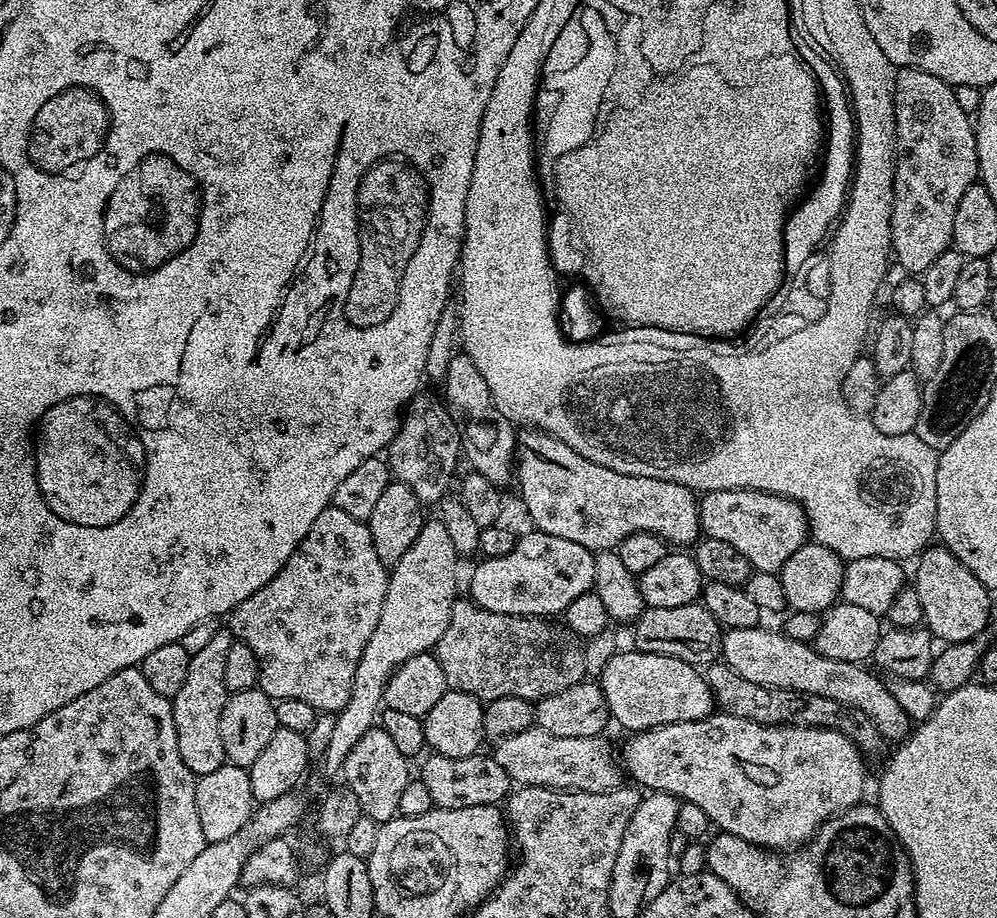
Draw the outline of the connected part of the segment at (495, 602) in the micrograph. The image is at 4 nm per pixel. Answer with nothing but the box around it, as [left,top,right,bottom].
[472,530,596,618]

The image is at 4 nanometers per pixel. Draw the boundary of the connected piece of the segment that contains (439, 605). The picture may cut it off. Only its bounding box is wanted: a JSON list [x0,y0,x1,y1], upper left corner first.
[322,519,458,769]

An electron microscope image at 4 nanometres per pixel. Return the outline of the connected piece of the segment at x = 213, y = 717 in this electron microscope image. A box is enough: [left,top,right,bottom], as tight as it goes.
[171,626,233,778]

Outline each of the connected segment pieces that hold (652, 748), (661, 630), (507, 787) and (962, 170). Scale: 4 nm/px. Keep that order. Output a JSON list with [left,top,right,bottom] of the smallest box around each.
[[622,712,866,850],[634,603,722,666],[418,754,514,810],[890,68,980,274]]

